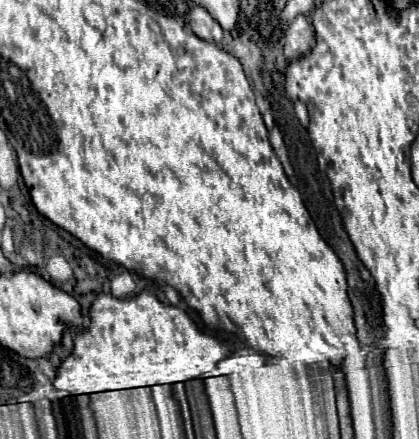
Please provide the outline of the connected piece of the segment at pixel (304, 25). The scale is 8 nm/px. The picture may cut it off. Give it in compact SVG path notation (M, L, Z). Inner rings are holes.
M296 16L286 32L284 32L284 56L288 60L298 60L302 54L306 54L314 44L314 28L308 16Z

